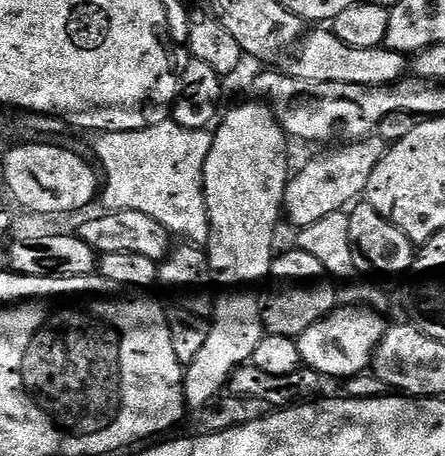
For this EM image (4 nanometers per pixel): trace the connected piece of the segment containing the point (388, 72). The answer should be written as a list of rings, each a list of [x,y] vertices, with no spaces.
[[[314,29],[311,31],[314,32],[311,35],[309,32],[301,40],[296,54],[289,60],[291,63],[288,67],[289,74],[300,77],[304,81],[383,87],[389,83],[397,83],[407,74],[408,59],[401,51],[392,51],[385,45],[372,49],[356,49],[340,41],[340,37],[336,37],[333,30]]]

